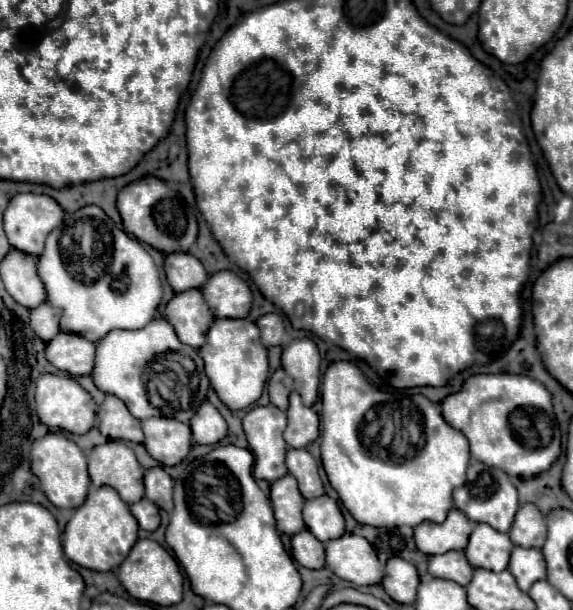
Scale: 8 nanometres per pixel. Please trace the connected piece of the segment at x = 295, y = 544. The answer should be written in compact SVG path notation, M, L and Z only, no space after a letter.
M308 529L296 533L292 537L292 557L306 569L322 569L324 567L324 545L308 533Z

